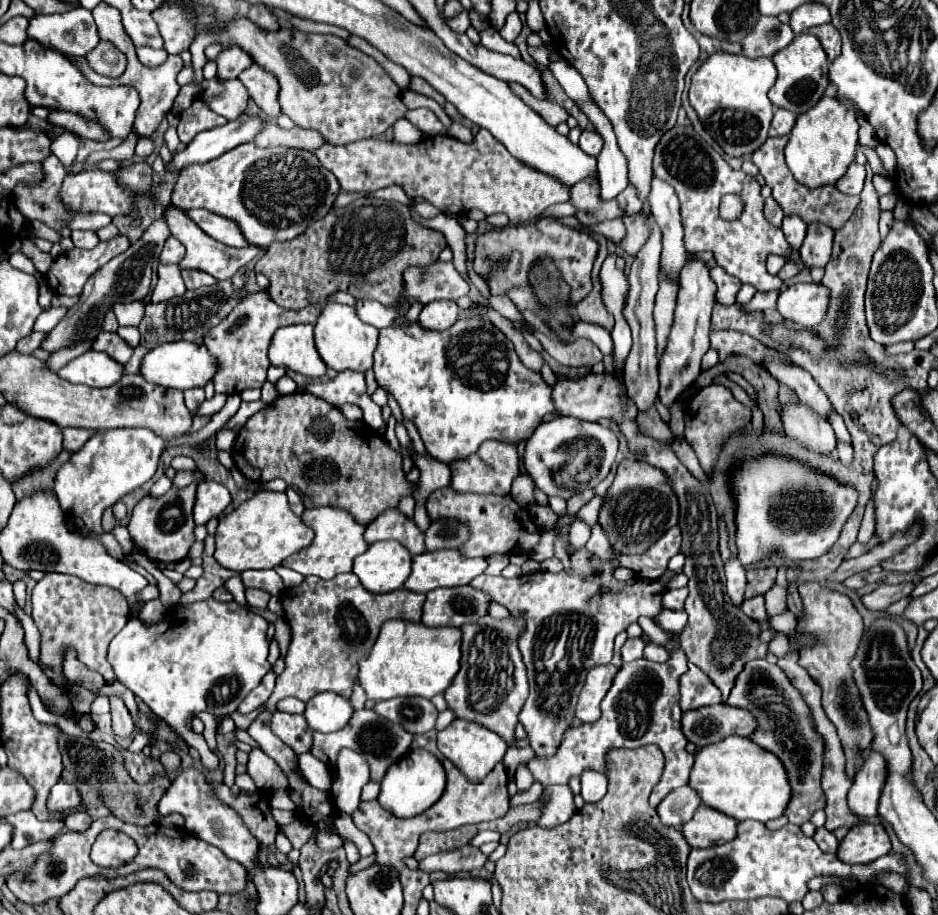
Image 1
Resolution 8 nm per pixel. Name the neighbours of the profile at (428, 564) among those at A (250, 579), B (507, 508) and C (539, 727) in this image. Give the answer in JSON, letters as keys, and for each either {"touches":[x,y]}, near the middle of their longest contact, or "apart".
{"A":"apart","B":{"touches":[471,557]},"C":{"touches":[476,577]}}

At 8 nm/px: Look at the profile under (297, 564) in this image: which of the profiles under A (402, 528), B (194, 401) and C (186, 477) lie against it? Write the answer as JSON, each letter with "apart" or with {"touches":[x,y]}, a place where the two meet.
{"A":{"touches":[364,537]},"B":"apart","C":"apart"}

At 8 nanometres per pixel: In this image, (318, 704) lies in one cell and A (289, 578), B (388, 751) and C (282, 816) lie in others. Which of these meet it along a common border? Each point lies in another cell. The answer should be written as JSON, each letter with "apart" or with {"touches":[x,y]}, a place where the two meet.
{"A":"apart","B":{"touches":[337,730]},"C":"apart"}

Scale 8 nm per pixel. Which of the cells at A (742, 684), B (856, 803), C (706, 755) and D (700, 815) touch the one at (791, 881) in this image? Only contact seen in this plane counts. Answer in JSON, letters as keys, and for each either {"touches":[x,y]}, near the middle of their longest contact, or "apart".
{"A":{"touches":[793,824]},"B":"apart","C":{"touches":[752,819]},"D":{"touches":[720,843]}}

